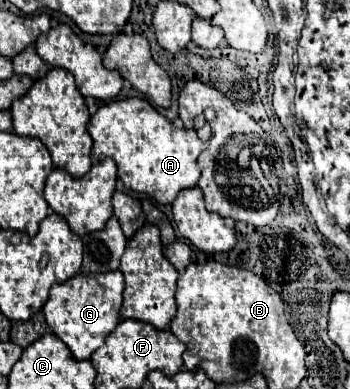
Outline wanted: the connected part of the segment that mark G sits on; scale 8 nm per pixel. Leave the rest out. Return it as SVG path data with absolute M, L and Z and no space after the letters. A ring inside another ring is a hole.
M121 271L91 273L91 275L79 273L67 279L65 283L51 287L43 313L51 331L71 349L75 359L89 359L93 351L105 343L109 331L119 323L123 289L125 281Z

